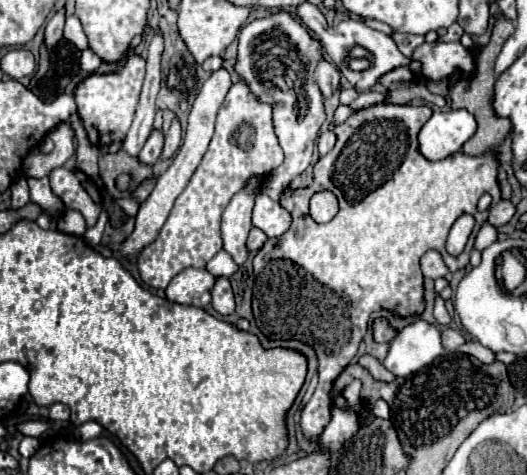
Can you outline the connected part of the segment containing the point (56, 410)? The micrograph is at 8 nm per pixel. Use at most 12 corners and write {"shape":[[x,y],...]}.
{"shape":[[64,404],[50,406],[50,420],[66,422],[70,410]]}

